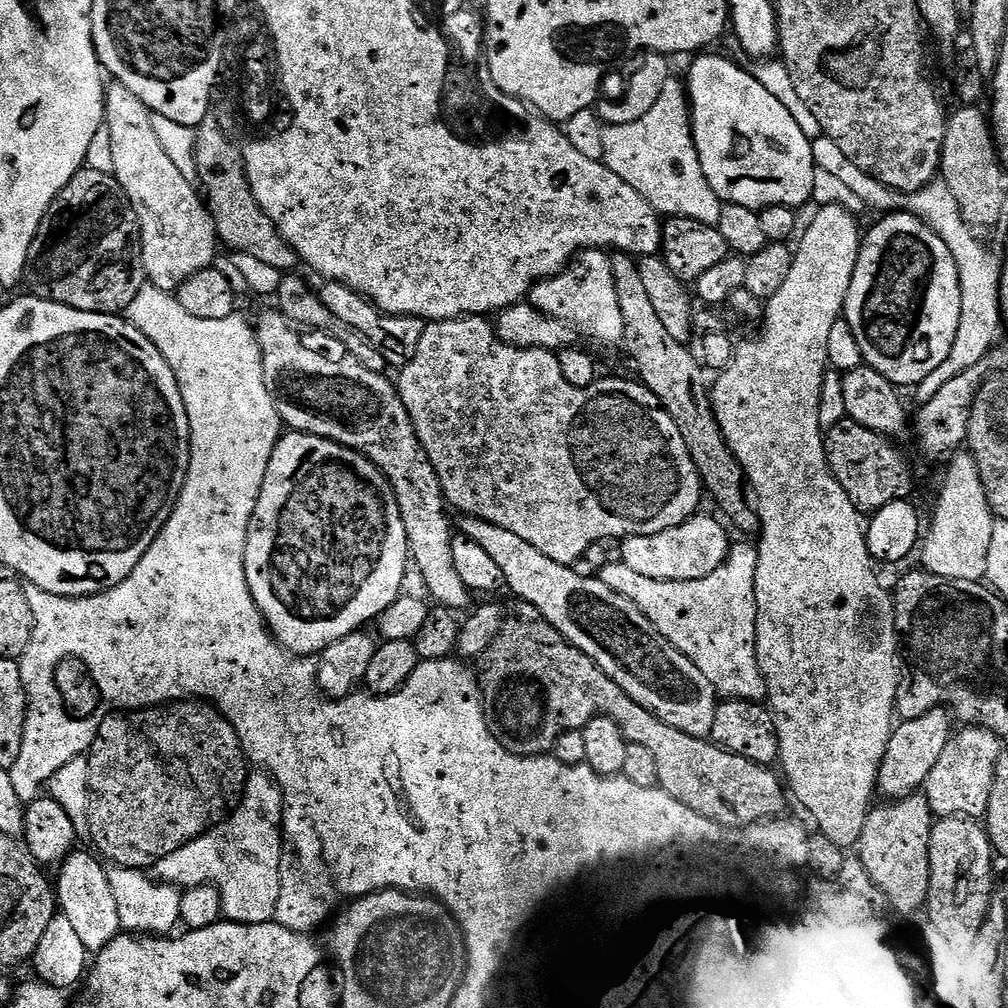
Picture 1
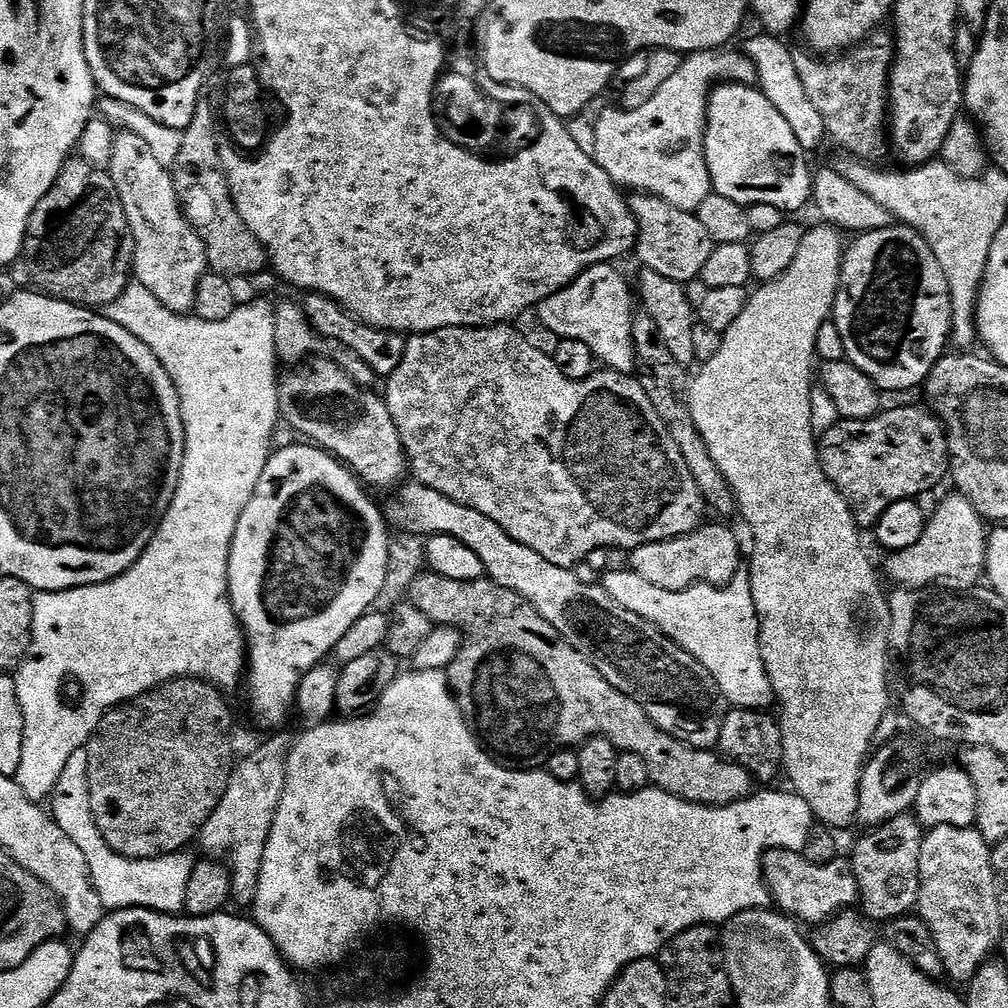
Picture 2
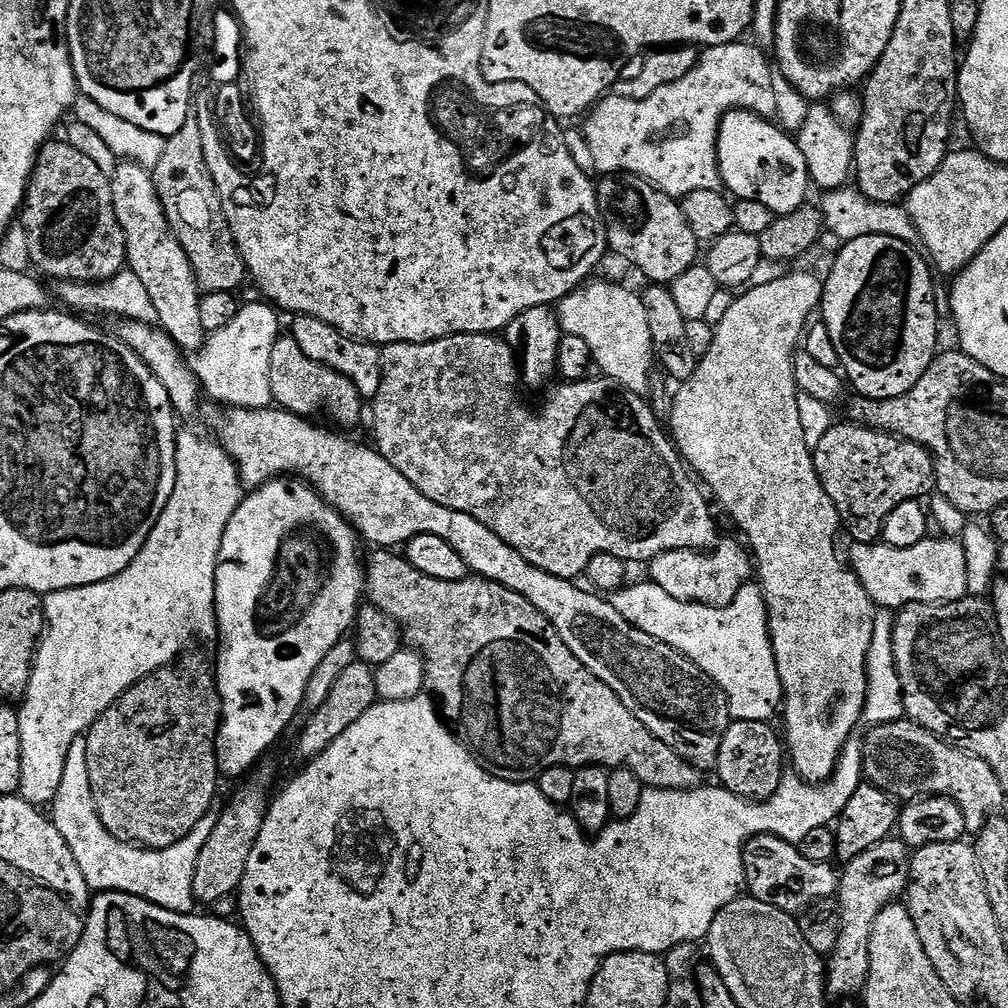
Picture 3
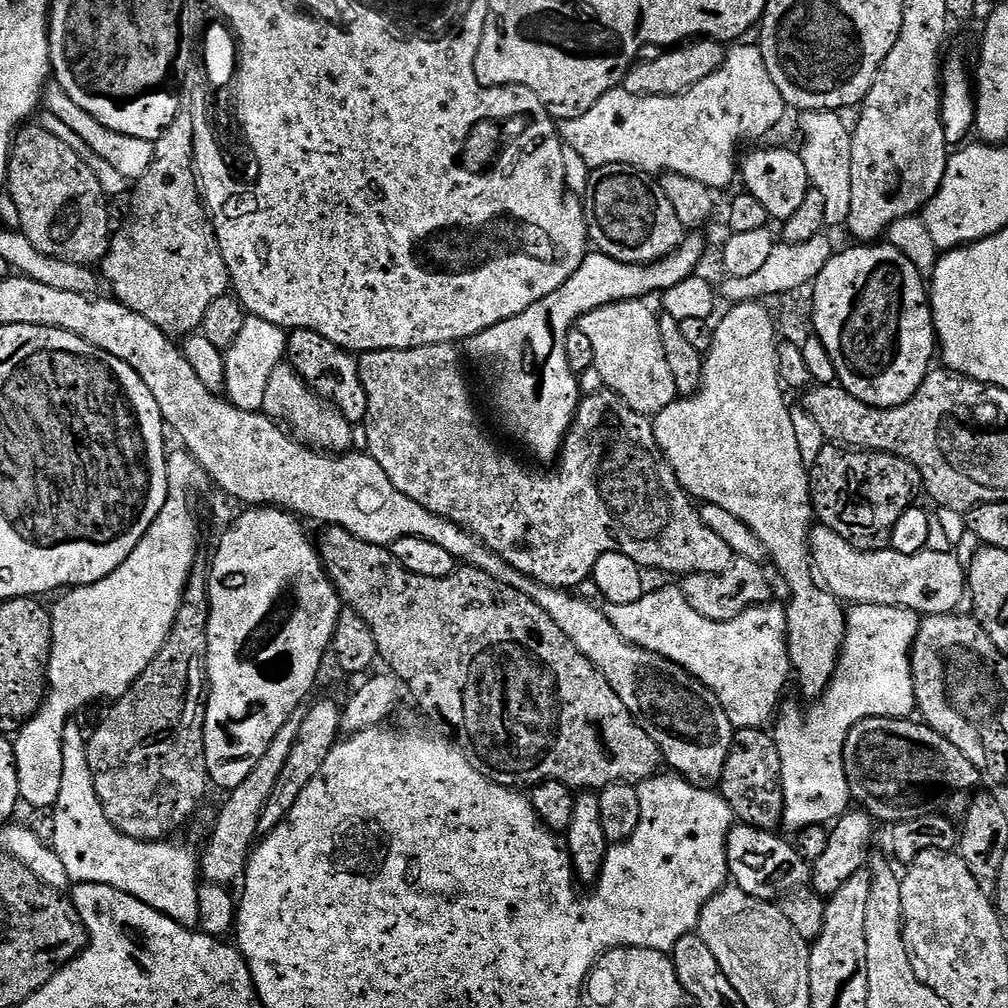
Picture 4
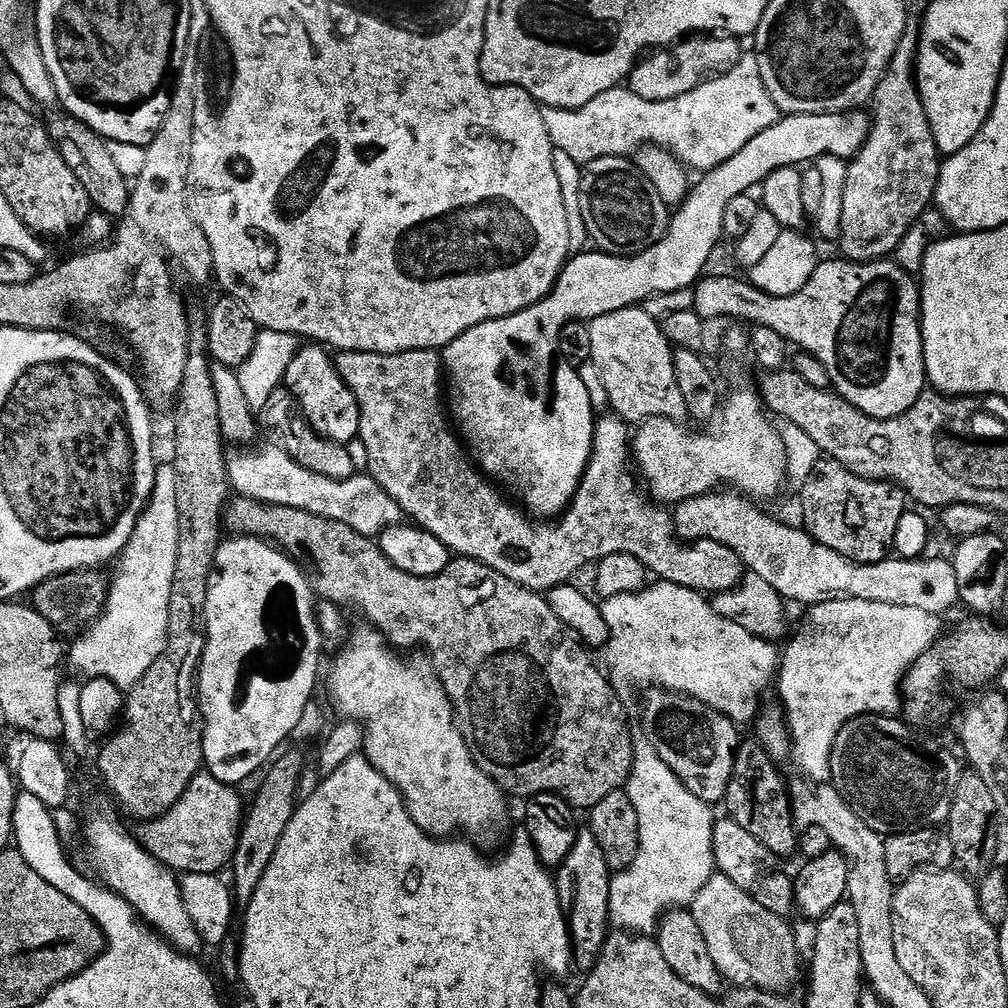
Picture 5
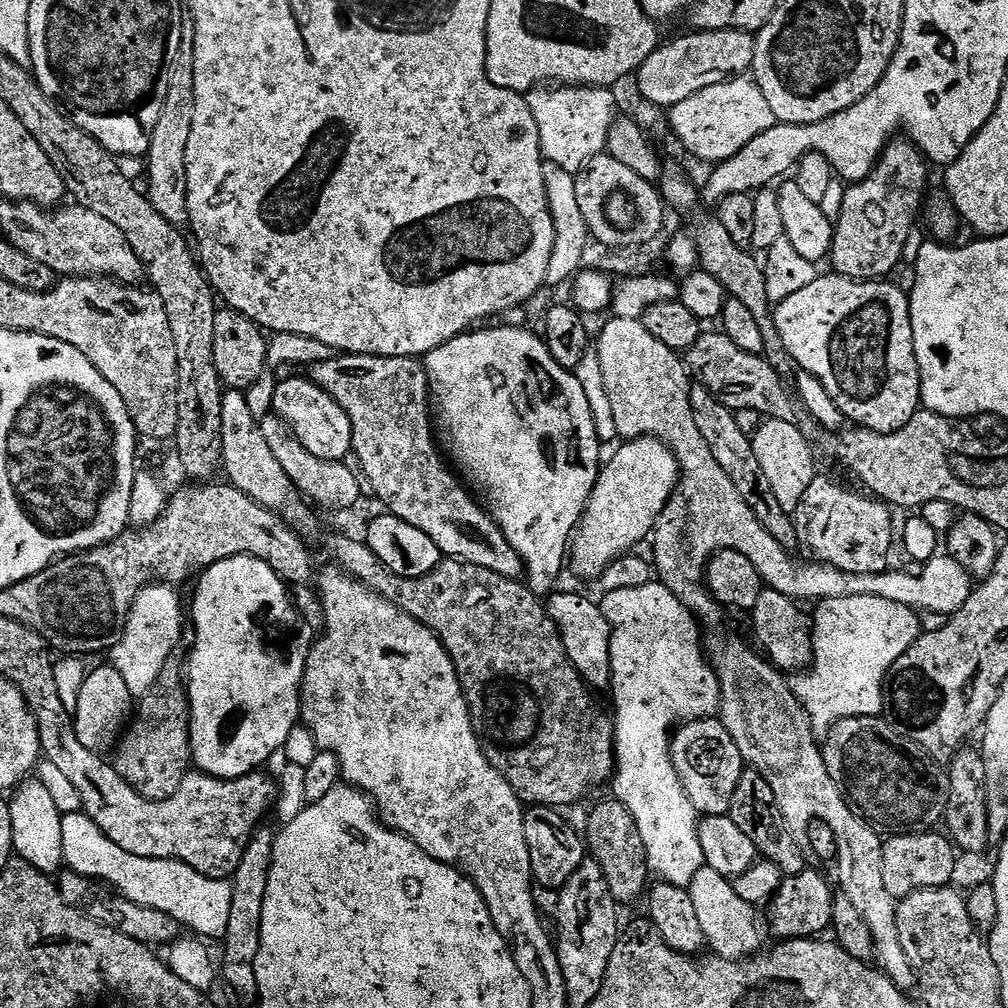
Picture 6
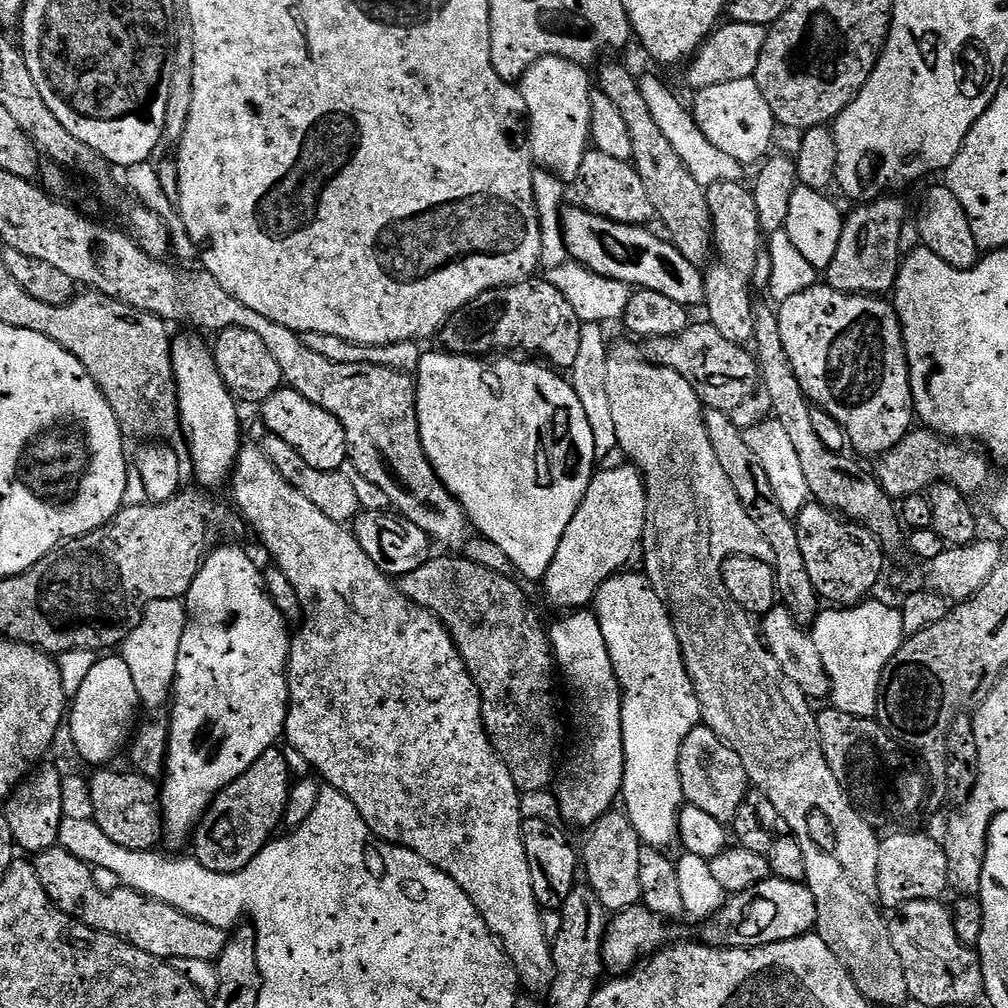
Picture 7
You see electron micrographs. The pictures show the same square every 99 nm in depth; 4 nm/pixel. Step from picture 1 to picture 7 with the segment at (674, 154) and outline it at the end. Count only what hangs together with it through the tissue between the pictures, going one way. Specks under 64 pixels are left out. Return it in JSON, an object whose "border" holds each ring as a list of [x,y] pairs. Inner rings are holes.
{"border":[[[543,56],[531,64],[518,81],[528,111],[528,140],[532,144],[535,167],[552,172],[565,182],[575,181],[582,170],[582,158],[590,150],[594,84],[588,81],[588,72],[583,64],[571,64],[557,56]],[[755,79],[738,82],[722,82],[718,86],[706,86],[695,93],[696,105],[690,111],[696,117],[696,125],[710,140],[730,158],[739,164],[759,165],[769,155],[768,147],[772,144],[772,135],[778,131],[774,114],[770,110],[770,102],[762,98],[762,90],[758,90]]]}

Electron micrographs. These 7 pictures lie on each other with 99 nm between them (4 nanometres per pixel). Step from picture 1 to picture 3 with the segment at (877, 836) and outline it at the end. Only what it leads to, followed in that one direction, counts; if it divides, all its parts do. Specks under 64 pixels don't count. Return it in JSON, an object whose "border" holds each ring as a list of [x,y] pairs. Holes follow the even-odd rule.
{"border":[[[889,838],[862,850],[858,858],[847,861],[838,876],[838,903],[842,914],[842,930],[832,955],[826,960],[826,992],[832,996],[856,996],[863,993],[870,974],[870,934],[874,918],[887,904],[895,904],[908,891],[908,875],[912,869],[910,849],[903,840]]]}

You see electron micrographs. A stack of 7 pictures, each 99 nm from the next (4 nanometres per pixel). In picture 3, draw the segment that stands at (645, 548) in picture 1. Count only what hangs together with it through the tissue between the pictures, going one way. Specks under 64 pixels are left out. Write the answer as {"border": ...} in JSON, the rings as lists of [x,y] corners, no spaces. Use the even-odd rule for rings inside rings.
{"border":[[[721,539],[715,548],[703,552],[695,552],[694,550],[670,550],[669,552],[663,552],[662,555],[655,556],[650,562],[650,568],[652,568],[650,580],[658,586],[662,586],[666,590],[666,594],[670,594],[670,598],[678,598],[678,602],[724,608],[734,602],[735,596],[739,594],[744,584],[749,583],[754,576],[753,557],[750,555],[749,549],[739,539],[737,540]]]}

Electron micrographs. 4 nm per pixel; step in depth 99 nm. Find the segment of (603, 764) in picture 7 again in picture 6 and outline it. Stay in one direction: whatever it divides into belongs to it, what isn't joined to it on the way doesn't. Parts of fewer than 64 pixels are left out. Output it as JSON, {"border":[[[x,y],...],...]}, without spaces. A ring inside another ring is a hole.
{"border":[[[557,590],[547,597],[546,607],[548,617],[556,623],[556,628],[560,631],[560,637],[562,638],[562,646],[566,646],[566,654],[570,658],[570,662],[574,662],[578,674],[587,682],[589,688],[593,690],[599,690],[599,688],[607,689],[612,683],[611,628],[603,616],[601,605],[596,600],[595,602],[592,601],[588,596],[579,596],[576,592]]]}

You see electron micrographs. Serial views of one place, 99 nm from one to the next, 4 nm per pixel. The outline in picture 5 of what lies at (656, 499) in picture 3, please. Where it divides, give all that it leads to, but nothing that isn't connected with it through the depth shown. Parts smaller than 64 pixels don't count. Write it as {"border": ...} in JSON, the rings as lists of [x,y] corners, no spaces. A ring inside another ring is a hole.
{"border":[[[414,350],[398,354],[340,352],[335,362],[338,374],[358,400],[358,438],[365,443],[367,471],[398,504],[401,513],[415,527],[434,534],[434,538],[438,538],[438,542],[442,542],[449,553],[490,566],[490,570],[498,570],[498,574],[510,578],[510,582],[518,582],[518,586],[526,586],[531,592],[541,594],[546,594],[559,584],[569,583],[576,578],[572,576],[578,575],[587,564],[595,565],[610,554],[634,554],[634,558],[638,558],[638,562],[642,562],[653,577],[686,586],[701,594],[729,592],[744,581],[746,566],[732,548],[713,540],[681,542],[676,535],[673,513],[651,499],[643,487],[640,489],[636,485],[638,476],[634,471],[630,428],[619,416],[604,414],[608,416],[596,420],[596,431],[592,434],[592,457],[571,507],[555,523],[536,522],[536,525],[532,525],[533,521],[476,467],[454,431],[446,415],[445,401],[444,404],[440,401],[442,356],[439,351]]]}

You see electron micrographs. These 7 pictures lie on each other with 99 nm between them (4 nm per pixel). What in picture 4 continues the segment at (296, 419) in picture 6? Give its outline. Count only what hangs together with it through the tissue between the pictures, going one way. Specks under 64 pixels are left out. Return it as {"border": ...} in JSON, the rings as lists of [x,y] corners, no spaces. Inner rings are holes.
{"border":[[[297,328],[288,336],[286,360],[301,378],[311,383],[322,399],[330,401],[352,425],[363,424],[368,409],[368,395],[366,386],[362,386],[360,366],[353,353],[339,348],[330,342],[330,338],[322,338],[322,334],[314,330]]]}

